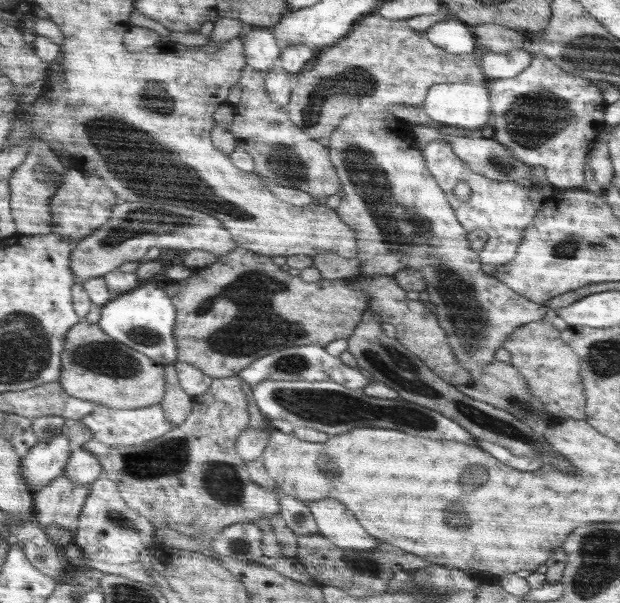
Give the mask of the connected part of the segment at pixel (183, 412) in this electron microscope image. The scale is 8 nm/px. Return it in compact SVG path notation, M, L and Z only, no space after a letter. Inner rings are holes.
M174 364L165 366L165 395L160 401L165 417L175 428L181 425L192 412L192 396L187 395L179 385Z

